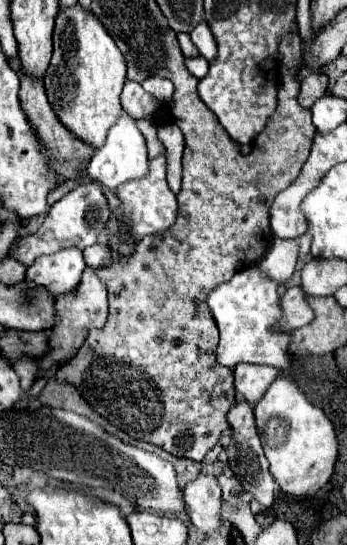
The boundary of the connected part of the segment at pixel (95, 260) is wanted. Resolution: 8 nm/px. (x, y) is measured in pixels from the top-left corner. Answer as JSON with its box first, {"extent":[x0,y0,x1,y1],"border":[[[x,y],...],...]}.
{"extent":[84,245,116,267],"border":[[[92,245],[84,249],[84,261],[88,267],[102,267],[116,261],[116,255],[110,253],[108,245]]]}

